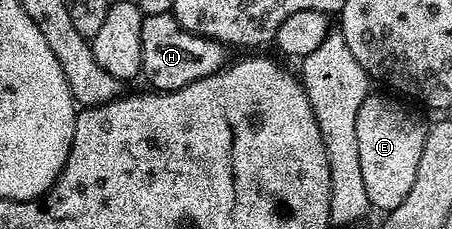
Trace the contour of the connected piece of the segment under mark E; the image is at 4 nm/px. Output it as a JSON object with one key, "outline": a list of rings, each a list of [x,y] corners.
{"outline":[[[371,93],[363,105],[359,105],[355,133],[358,134],[359,165],[363,168],[370,208],[377,210],[378,207],[381,213],[388,213],[403,205],[403,197],[407,197],[411,185],[415,185],[426,130],[426,124],[421,124],[403,104],[385,95]]]}

